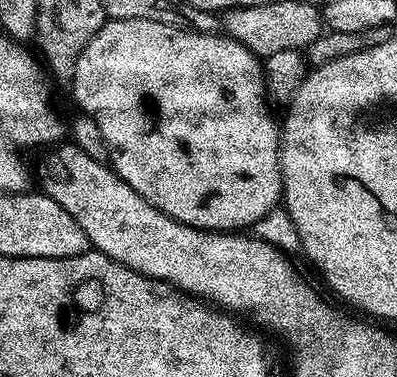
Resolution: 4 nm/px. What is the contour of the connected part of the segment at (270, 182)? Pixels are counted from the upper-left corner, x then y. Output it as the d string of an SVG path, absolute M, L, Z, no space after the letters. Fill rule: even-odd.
M109 20L98 28L97 34L83 48L75 64L71 87L73 98L77 101L76 109L99 124L99 132L103 132L103 140L109 149L109 162L117 175L168 218L193 226L196 230L241 232L256 227L282 201L281 131L278 119L273 119L269 111L263 62L234 38L221 32L202 32L187 30L184 26L159 24L159 20Z

